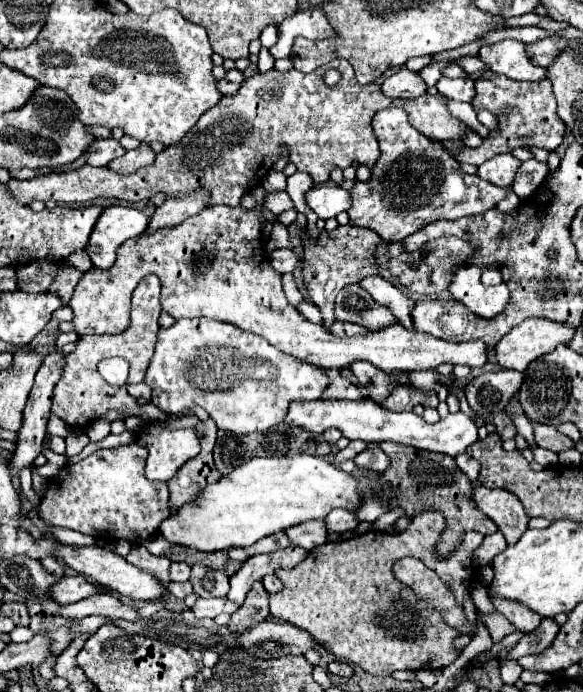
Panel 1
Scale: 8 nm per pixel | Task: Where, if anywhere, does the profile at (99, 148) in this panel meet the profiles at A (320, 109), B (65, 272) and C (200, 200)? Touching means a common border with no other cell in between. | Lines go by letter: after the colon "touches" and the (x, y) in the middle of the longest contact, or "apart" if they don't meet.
A: touches (96, 166)
B: apart
C: apart

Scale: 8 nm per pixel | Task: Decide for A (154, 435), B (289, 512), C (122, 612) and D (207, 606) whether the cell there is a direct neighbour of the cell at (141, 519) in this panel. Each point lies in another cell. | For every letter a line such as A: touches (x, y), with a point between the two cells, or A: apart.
A: touches (145, 463)
B: touches (161, 522)
C: apart
D: apart

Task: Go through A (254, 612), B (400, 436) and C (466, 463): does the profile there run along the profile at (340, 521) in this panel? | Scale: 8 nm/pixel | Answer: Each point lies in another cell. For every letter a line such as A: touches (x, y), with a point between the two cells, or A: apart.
A: apart
B: apart
C: apart

